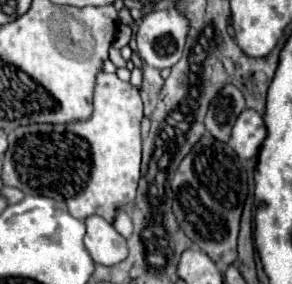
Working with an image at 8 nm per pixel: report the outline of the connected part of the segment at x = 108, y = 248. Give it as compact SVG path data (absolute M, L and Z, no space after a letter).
M90 215L84 219L86 223L86 237L84 245L94 263L100 265L118 265L126 259L128 247L126 239L100 215Z

